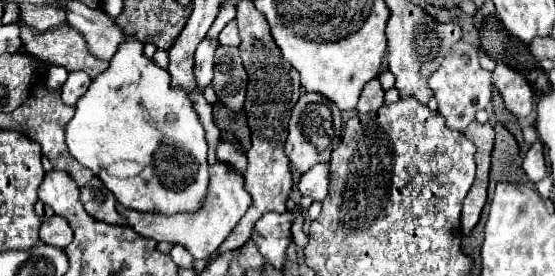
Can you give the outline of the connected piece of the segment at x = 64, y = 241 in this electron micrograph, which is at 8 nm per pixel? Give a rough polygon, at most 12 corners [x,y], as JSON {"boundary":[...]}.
{"boundary":[[53,215],[41,223],[39,237],[65,249],[73,239],[69,223]]}

